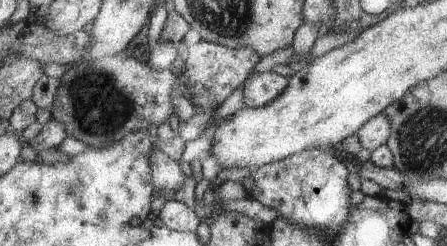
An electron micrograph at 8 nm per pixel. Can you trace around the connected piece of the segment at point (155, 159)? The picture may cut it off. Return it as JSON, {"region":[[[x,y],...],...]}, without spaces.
{"region":[[[159,148],[153,149],[151,161],[152,181],[157,190],[178,191],[183,186],[186,176],[181,170],[181,161],[174,160]]]}

